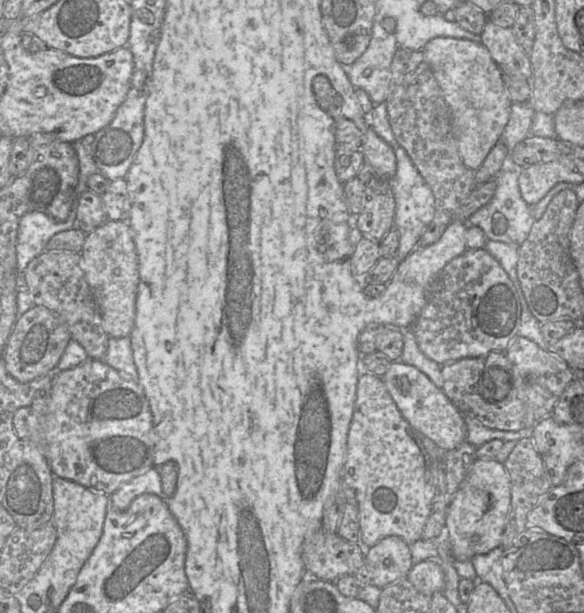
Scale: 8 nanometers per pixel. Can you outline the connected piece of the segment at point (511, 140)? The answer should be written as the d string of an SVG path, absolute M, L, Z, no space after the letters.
M530 102L511 103L510 117L500 137L508 150L508 157L514 147L530 135L535 110Z

